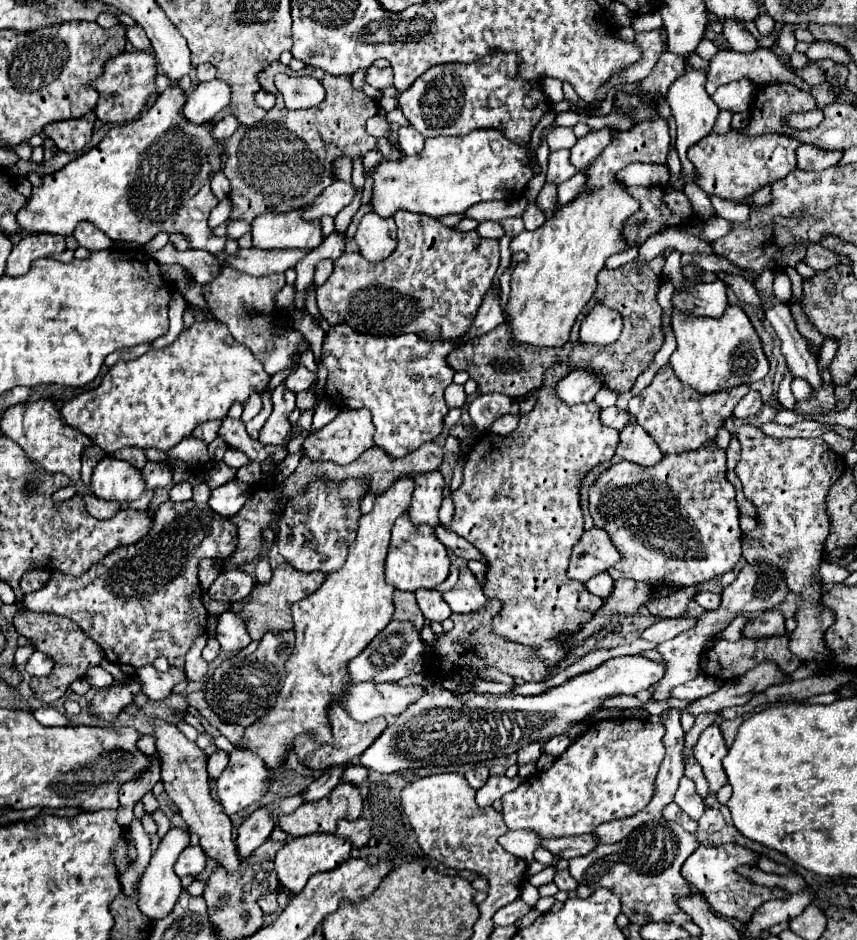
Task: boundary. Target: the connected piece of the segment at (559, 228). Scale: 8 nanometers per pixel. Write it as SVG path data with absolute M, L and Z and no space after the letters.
M656 116L652 122L640 122L628 132L618 132L610 146L590 164L590 194L580 194L574 202L560 206L556 216L534 232L522 232L512 242L512 250L524 250L528 258L518 262L510 280L510 298L506 304L506 320L512 332L512 344L530 344L540 348L558 348L568 342L576 316L596 290L596 274L604 268L606 258L626 250L620 234L626 218L640 210L640 204L626 194L626 188L614 178L618 170L632 162L666 164L670 148L668 124Z

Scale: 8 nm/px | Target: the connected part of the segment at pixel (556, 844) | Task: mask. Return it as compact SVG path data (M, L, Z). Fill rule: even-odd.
M592 834L568 836L568 838L560 838L560 840L540 840L540 848L546 848L554 856L566 858L566 860L576 858L576 856L584 856L590 850L594 850L596 846L598 846L598 842Z

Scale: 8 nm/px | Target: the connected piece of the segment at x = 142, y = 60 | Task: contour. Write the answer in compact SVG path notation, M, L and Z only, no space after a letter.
M140 50L122 52L120 56L108 60L102 68L102 76L94 80L94 90L98 90L100 94L96 106L98 120L106 124L126 124L138 118L148 106L148 98L152 94L158 94L156 76L158 76L158 66L156 66L156 58L150 52L140 52Z

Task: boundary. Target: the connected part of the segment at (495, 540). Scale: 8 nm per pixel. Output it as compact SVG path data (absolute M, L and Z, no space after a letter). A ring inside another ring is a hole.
M556 364L552 368L548 368L548 372L544 374L544 380L542 380L542 388L538 388L538 404L536 408L530 412L530 414L520 414L520 424L518 428L502 438L502 436L496 436L492 432L482 432L480 438L476 440L476 444L472 446L468 458L466 458L466 466L464 466L464 482L462 486L452 494L452 500L454 500L454 506L456 506L456 512L454 512L454 518L452 522L446 526L448 530L456 532L458 536L466 538L470 544L476 546L484 556L486 556L486 583L483 591L488 598L498 598L502 602L502 608L500 612L494 616L494 632L504 636L506 640L512 640L512 642L518 642L522 646L530 646L544 662L550 670L554 670L568 654L568 636L570 634L576 634L586 620L590 620L602 606L602 598L590 594L582 582L578 580L570 580L566 576L566 568L568 568L568 560L570 560L570 552L576 544L576 540L580 540L580 536L584 534L584 518L582 518L582 510L580 510L580 504L578 504L578 484L580 480L600 462L608 462L612 460L614 452L616 452L616 446L618 446L618 432L614 428L608 428L604 424L600 424L600 408L594 404L594 402L588 402L588 404L564 404L562 400L556 400L556 392L552 392L552 388L556 388L556 380L562 380L564 376L568 376L570 368L564 368L564 364Z

